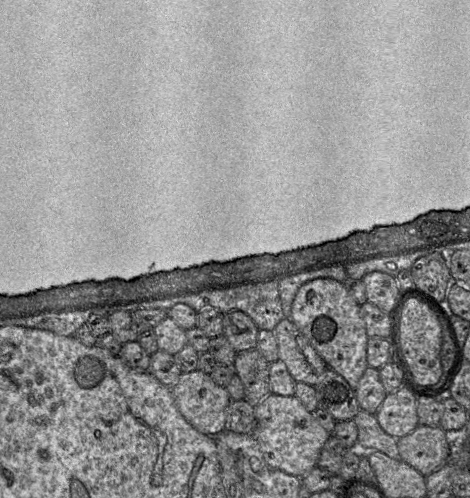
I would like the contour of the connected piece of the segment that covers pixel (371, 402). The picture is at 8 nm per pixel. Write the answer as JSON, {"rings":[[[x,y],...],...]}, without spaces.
{"rings":[[[368,366],[355,393],[360,408],[371,414],[376,414],[387,395],[380,380],[379,369]]]}

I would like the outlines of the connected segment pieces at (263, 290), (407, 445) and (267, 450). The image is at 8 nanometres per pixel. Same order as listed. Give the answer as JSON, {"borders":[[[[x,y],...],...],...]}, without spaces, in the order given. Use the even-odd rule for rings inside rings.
{"borders":[[[[272,281],[262,284],[249,284],[227,288],[224,290],[203,292],[194,296],[184,296],[167,300],[157,300],[153,302],[145,302],[142,304],[115,306],[103,309],[111,310],[113,311],[113,313],[117,311],[134,313],[138,310],[142,310],[142,307],[146,305],[158,302],[169,302],[171,303],[171,308],[177,304],[186,304],[194,309],[196,312],[204,309],[214,309],[222,314],[230,311],[242,311],[254,321],[259,330],[274,330],[277,324],[284,318],[284,313],[281,306],[281,299],[279,295],[279,281]]],[[[418,425],[411,433],[398,438],[400,459],[428,476],[449,459],[446,431],[441,426]]],[[[269,393],[254,407],[256,428],[251,436],[258,442],[267,465],[272,470],[303,478],[317,466],[321,450],[331,435],[295,396]]]]}

